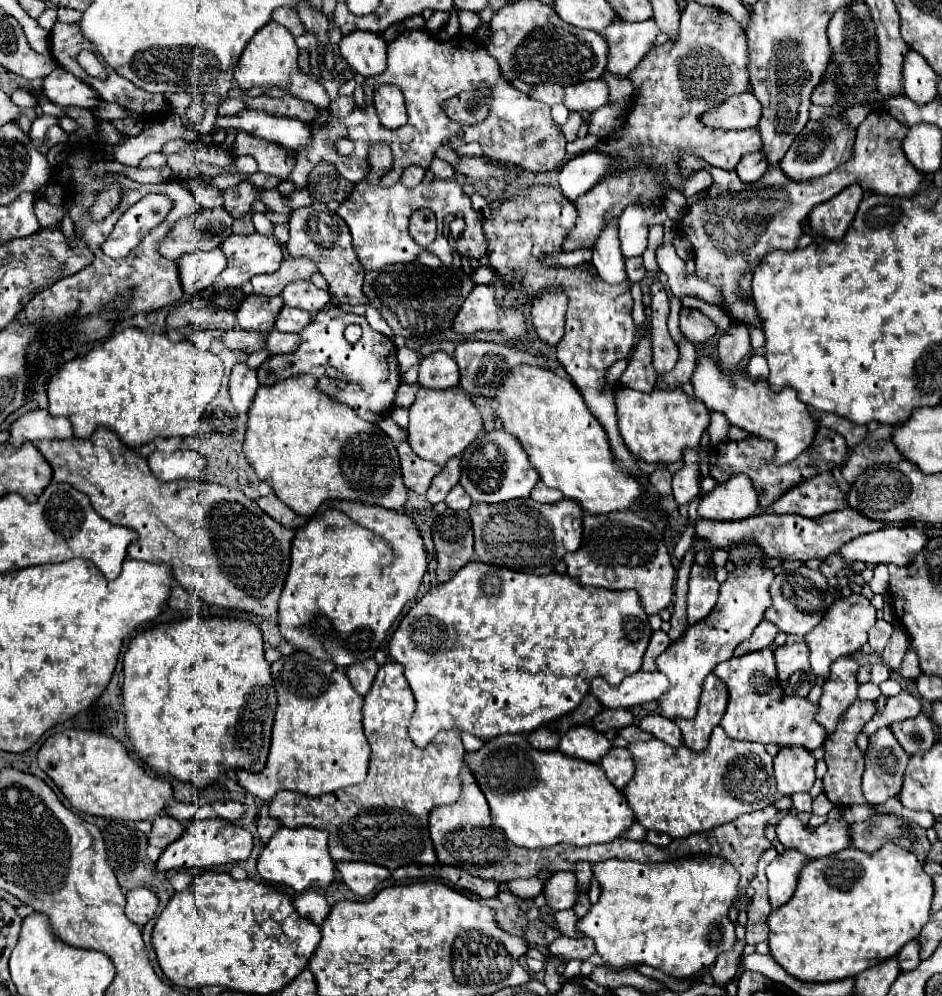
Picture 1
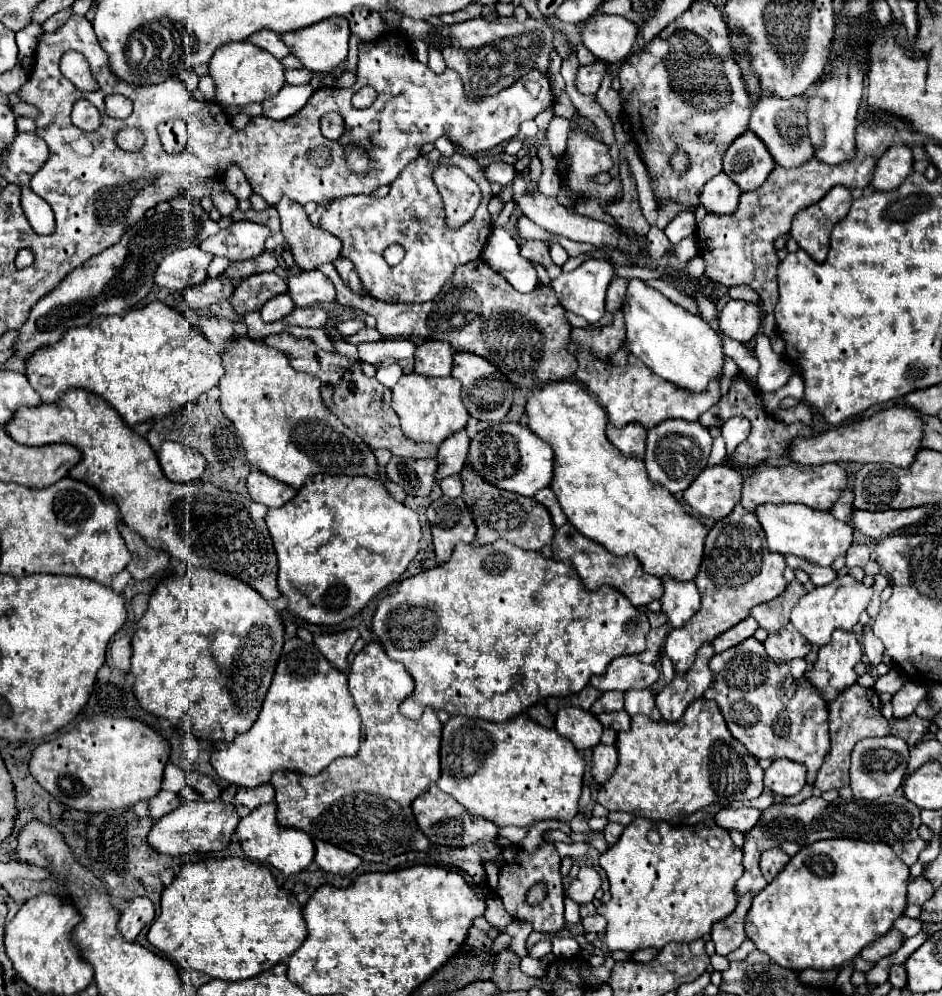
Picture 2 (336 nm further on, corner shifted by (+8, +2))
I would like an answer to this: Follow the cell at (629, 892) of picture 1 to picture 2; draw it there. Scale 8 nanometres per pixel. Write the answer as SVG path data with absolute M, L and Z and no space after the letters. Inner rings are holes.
M633 819L633 821L625 827L621 839L619 839L613 847L609 847L609 851L607 851L605 855L599 857L599 865L601 865L601 867L605 869L605 873L607 873L607 879L609 879L609 893L611 893L611 899L609 899L607 903L601 903L601 905L597 907L597 913L607 919L607 929L605 929L603 941L605 941L605 945L607 945L609 951L627 951L627 953L633 953L633 951L637 951L637 949L649 949L649 947L653 947L653 949L663 949L667 943L693 943L693 941L701 939L703 935L711 933L713 923L723 921L725 917L729 917L729 915L735 911L735 907L737 907L735 883L737 883L739 877L743 875L741 851L733 845L733 841L731 841L731 837L729 837L729 831L723 829L723 827L719 827L713 819L711 819L711 821L697 823L696 825L679 825L677 827L671 827L669 823L649 823L649 819ZM653 825L657 825L659 835L661 835L661 841L659 841L657 845L649 843L649 839L647 839L649 827L653 827Z

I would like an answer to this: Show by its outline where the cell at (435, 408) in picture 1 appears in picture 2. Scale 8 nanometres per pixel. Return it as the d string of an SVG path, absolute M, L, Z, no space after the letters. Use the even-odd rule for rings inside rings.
M411 373L411 375L403 375L391 391L393 391L391 407L401 419L401 429L415 443L439 445L453 433L465 429L469 421L469 413L461 401L461 383L457 383L457 379L453 377L429 379L429 377Z

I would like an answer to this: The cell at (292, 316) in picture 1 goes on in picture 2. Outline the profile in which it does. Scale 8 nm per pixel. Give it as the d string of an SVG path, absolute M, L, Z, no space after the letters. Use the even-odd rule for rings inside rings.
M283 293L283 295L273 297L269 303L265 303L265 307L261 307L259 313L263 321L273 323L273 321L281 321L283 317L287 317L293 309L295 309L295 303L289 299L287 293Z

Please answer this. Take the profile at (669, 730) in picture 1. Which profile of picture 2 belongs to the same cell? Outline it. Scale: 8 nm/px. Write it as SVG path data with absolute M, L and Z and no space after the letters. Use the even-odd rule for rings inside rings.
M629 689L625 691L625 711L633 715L649 715L653 721L659 721L661 715L655 707L655 697L649 689Z

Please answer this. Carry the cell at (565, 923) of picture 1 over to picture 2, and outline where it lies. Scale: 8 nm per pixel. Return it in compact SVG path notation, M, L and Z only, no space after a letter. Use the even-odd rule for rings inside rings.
M593 915L593 917L585 917L583 919L583 929L587 933L603 933L605 931L605 919L601 915Z

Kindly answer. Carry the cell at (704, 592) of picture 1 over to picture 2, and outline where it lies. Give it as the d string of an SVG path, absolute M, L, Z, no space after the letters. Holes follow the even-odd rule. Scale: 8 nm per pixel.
M665 577L663 585L665 593L661 597L661 609L673 627L683 627L699 611L699 591L695 581Z

